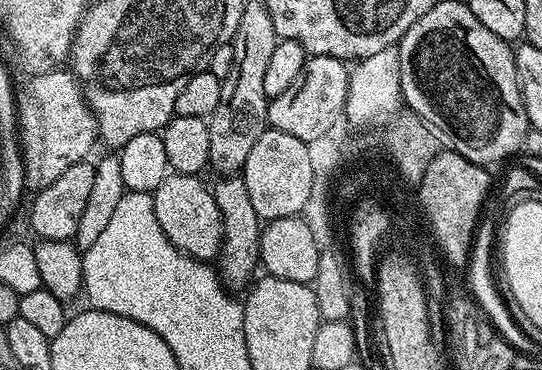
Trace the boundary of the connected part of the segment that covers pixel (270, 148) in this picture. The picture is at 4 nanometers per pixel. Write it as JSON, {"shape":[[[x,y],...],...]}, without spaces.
{"shape":[[[271,127],[264,131],[258,142],[254,142],[244,163],[242,175],[246,191],[250,193],[250,202],[254,205],[254,214],[258,214],[261,221],[299,216],[309,207],[307,198],[310,197],[314,171],[310,166],[307,148],[308,142]]]}

